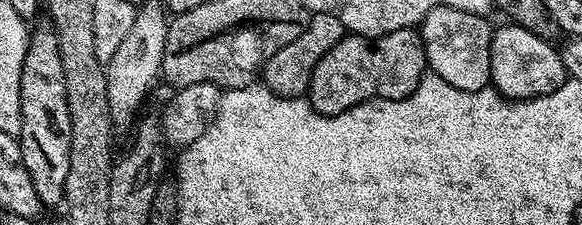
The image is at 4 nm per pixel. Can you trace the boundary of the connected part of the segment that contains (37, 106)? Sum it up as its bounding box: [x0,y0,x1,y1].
[18,28,70,206]

